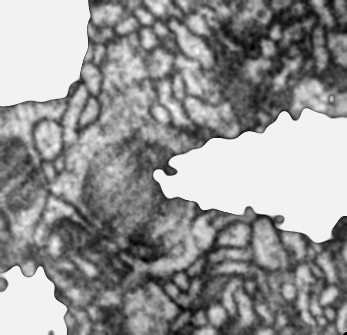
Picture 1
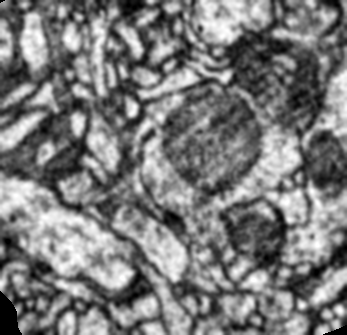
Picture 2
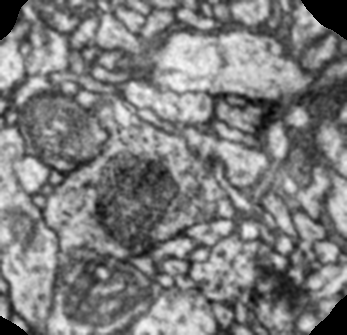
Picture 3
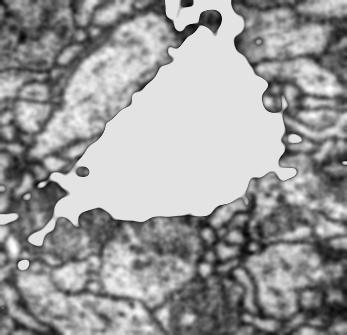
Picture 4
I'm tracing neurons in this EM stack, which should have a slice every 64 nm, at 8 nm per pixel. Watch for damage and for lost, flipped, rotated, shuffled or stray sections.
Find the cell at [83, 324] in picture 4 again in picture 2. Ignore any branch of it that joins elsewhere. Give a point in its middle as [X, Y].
[333, 166]

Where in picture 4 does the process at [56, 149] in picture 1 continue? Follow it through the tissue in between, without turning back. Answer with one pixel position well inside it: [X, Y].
[71, 278]

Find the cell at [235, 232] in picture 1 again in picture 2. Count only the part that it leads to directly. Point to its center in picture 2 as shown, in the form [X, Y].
[140, 75]

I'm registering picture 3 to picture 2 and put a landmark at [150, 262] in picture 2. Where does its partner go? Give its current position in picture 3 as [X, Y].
[167, 81]

